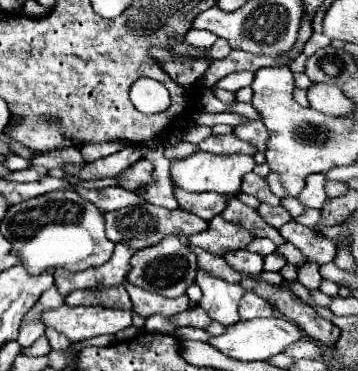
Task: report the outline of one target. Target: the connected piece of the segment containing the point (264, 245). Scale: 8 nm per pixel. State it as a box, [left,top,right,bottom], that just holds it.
[246,237,276,257]

